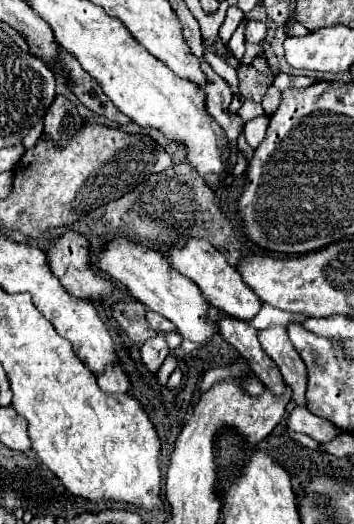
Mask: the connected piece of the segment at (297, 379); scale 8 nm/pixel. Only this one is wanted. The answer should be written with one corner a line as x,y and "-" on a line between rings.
268,327
264,331
258,331
258,339
260,339
262,349
280,367
280,373
282,373
286,385
292,389
294,403
306,407
308,371
306,371
304,361
296,353
294,345
290,343
286,327

